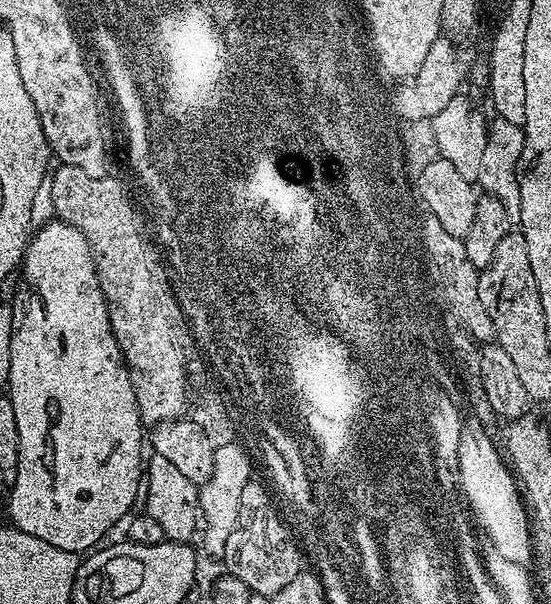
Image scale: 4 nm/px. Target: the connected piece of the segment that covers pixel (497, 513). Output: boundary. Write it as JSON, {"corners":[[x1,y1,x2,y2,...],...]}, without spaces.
{"corners":[[473,410,463,416,462,430,467,431,467,439,463,439,463,483,467,483,467,495,471,495,471,503,475,503,475,511,480,513,477,527,483,535,487,534,486,542,506,560,527,569,533,560,533,548,528,542,531,538,531,520,527,517,527,508,523,506,519,484,511,474,511,468,505,462,496,440,494,443,487,436,479,415,478,410]]}

